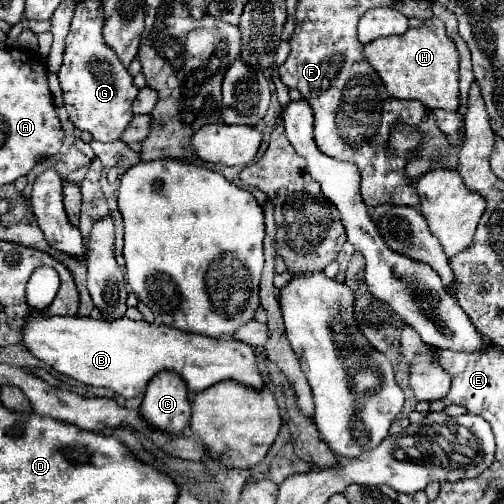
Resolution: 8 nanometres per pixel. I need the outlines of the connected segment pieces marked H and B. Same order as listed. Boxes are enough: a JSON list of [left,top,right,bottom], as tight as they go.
[[363,18,459,110],[23,316,269,398]]

